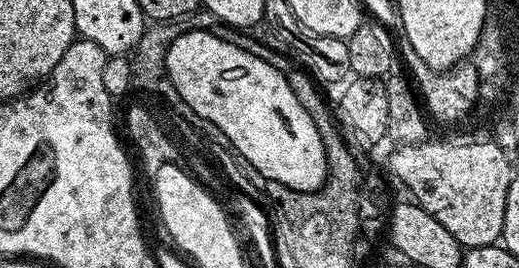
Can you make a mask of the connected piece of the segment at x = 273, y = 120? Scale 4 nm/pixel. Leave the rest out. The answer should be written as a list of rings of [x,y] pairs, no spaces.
[[[192,29],[175,38],[166,51],[163,69],[188,107],[221,128],[233,144],[236,156],[244,159],[250,170],[262,173],[264,180],[283,183],[296,193],[315,193],[325,184],[330,154],[326,152],[324,139],[320,137],[311,115],[288,85],[286,74],[208,29]]]

